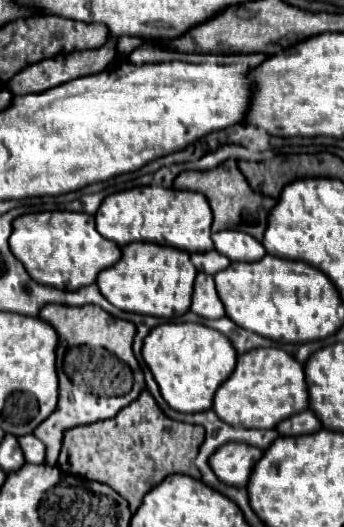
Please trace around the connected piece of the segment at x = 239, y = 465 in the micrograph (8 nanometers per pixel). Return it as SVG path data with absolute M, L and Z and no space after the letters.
M226 443L218 447L216 453L210 457L210 467L222 483L232 487L244 487L248 483L252 465L260 457L262 451L258 447L250 447L246 443Z

